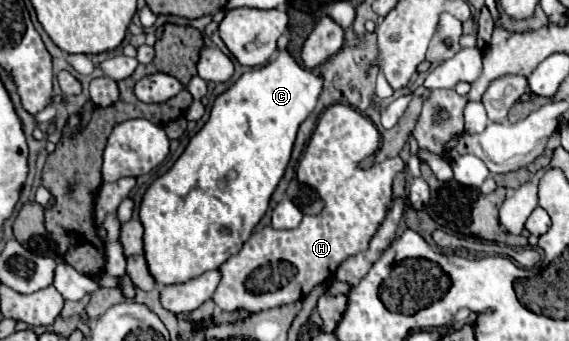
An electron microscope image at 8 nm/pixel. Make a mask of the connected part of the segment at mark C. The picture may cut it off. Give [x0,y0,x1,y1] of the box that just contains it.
[138,50,322,284]

